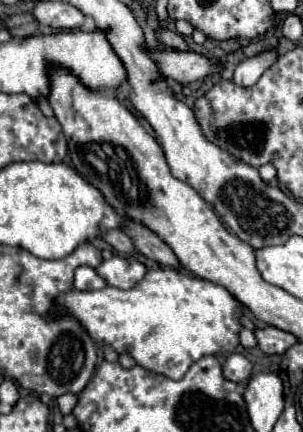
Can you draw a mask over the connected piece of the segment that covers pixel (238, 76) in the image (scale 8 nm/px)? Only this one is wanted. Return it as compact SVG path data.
M277 50L273 52L263 52L259 56L253 56L253 58L247 58L243 60L237 68L235 68L235 76L233 76L233 82L237 86L253 86L259 76L265 72L265 68L269 68L277 58Z

